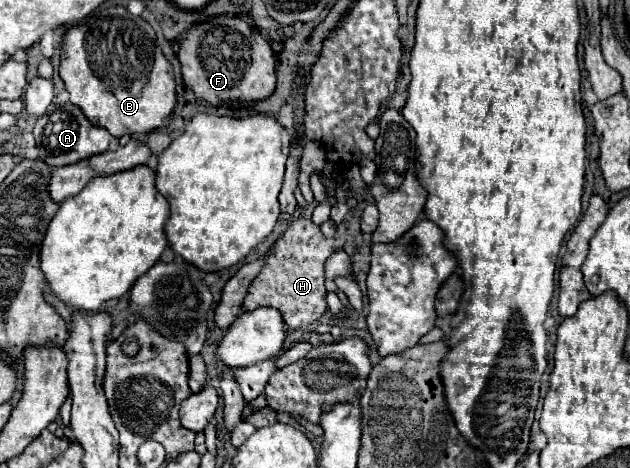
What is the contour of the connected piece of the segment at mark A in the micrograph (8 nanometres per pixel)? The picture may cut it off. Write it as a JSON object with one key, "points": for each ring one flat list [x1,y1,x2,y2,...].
{"points":[[72,102,66,104,52,104,48,112,36,120,34,126,34,136,36,136,36,146,40,150,40,158,46,160,50,166,66,166,74,164,78,160,90,158,94,154,106,152,106,150,116,150,118,148,118,138,114,138,106,128,94,126,80,108,76,108]]}

